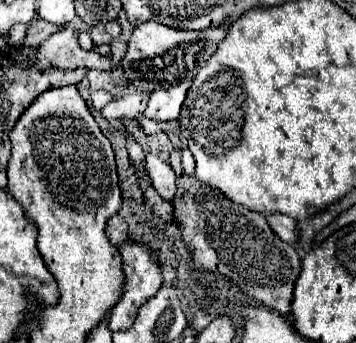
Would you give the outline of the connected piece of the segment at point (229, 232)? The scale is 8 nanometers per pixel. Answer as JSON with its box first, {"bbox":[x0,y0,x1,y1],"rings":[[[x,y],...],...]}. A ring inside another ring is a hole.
{"bbox":[171,150,301,314],"rings":[[[179,150],[171,152],[171,168],[177,174],[175,194],[175,220],[183,230],[183,240],[193,252],[195,264],[201,270],[211,270],[231,278],[247,296],[281,312],[289,314],[293,300],[293,286],[301,272],[301,258],[297,250],[279,240],[263,214],[251,212],[227,200],[217,188],[187,176],[181,168]]]}

